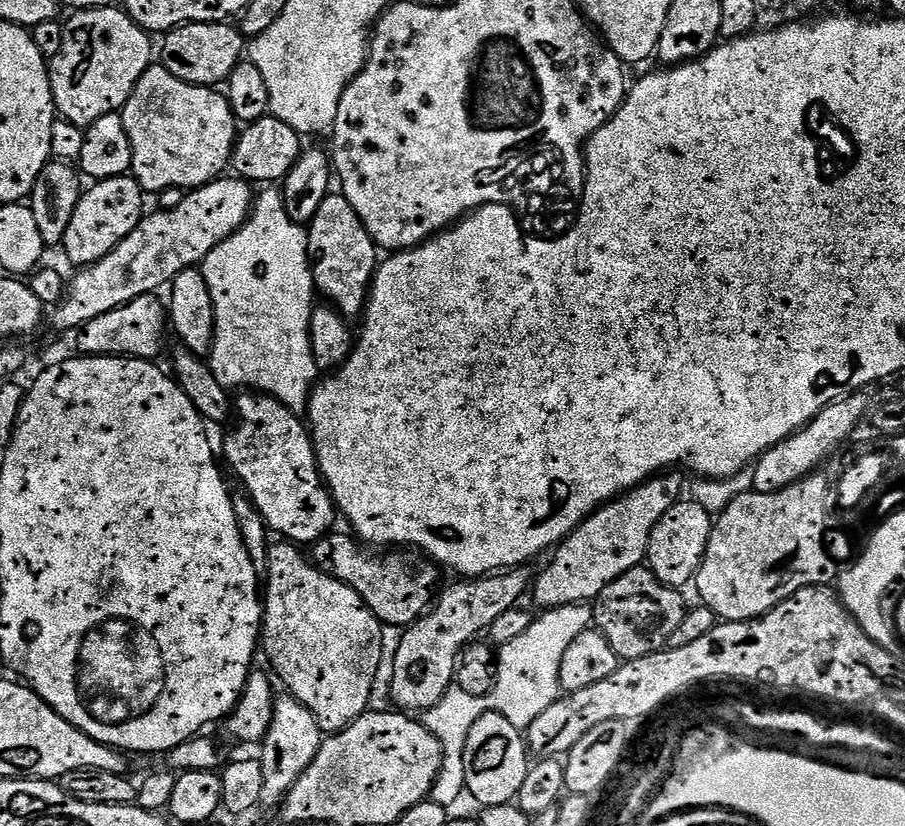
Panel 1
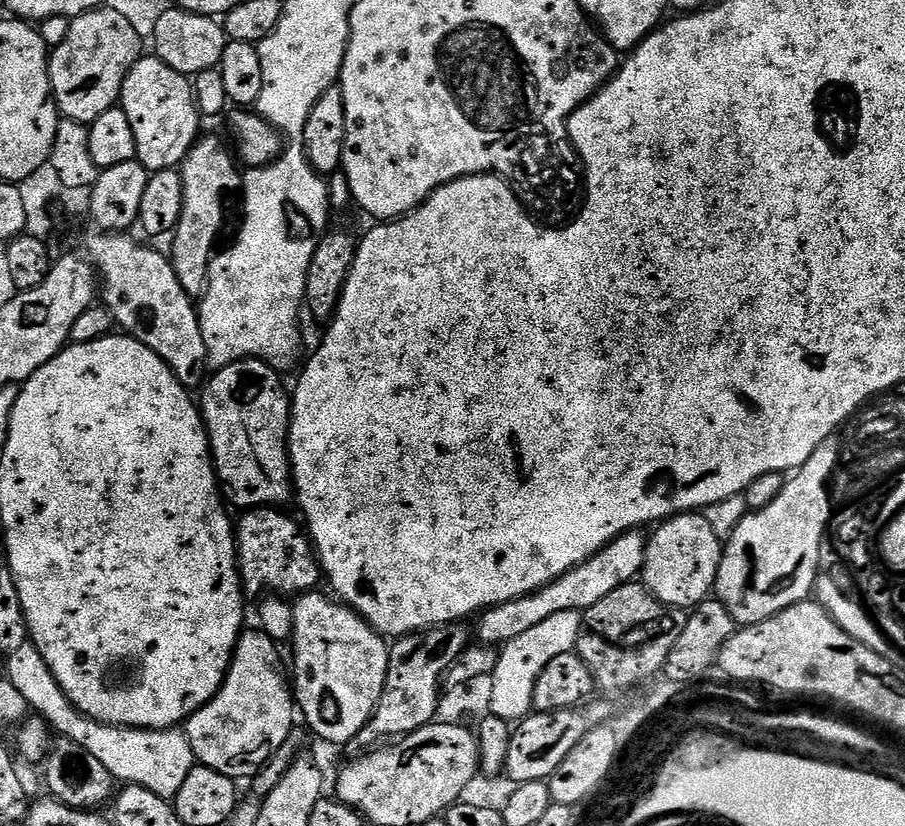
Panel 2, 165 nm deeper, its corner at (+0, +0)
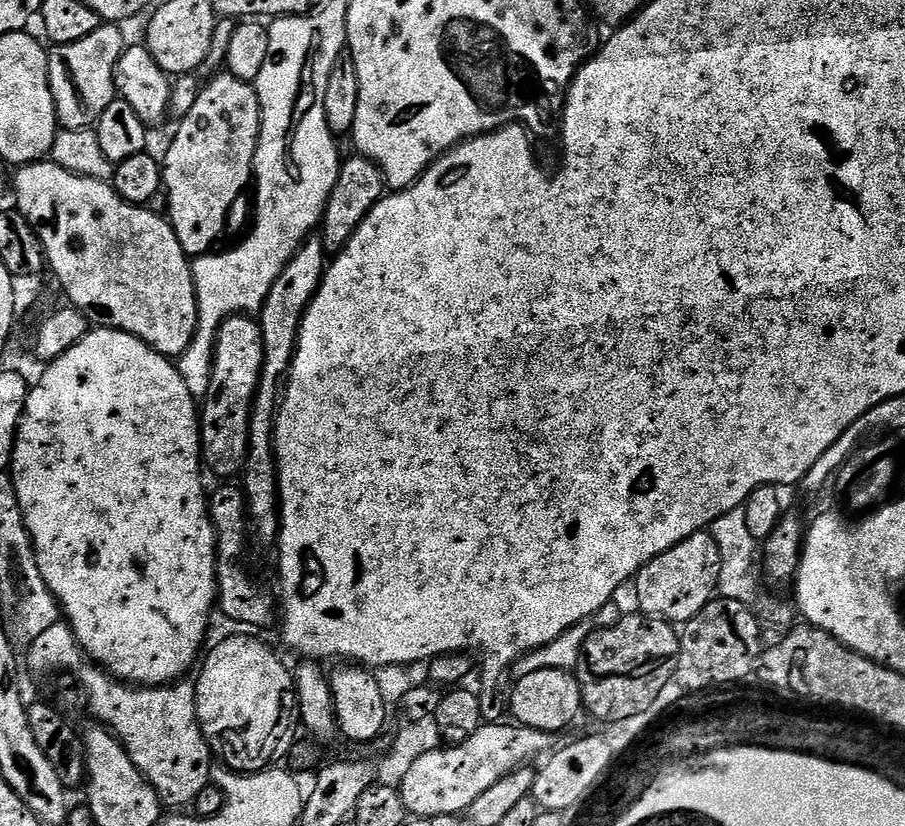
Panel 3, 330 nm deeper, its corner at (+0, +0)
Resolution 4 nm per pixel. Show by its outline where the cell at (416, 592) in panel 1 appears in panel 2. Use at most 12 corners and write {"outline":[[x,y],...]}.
{"outline":[[249,508],[234,524],[245,597],[322,580],[299,519]]}

